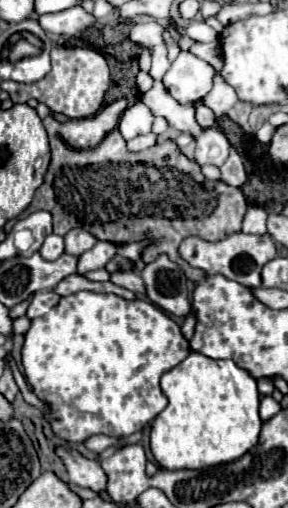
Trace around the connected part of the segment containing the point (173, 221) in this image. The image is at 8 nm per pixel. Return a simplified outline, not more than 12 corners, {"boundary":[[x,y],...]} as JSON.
{"boundary":[[44,119],[52,161],[22,217],[116,245],[220,241],[248,211],[174,139],[130,153],[114,129],[76,151]]}

